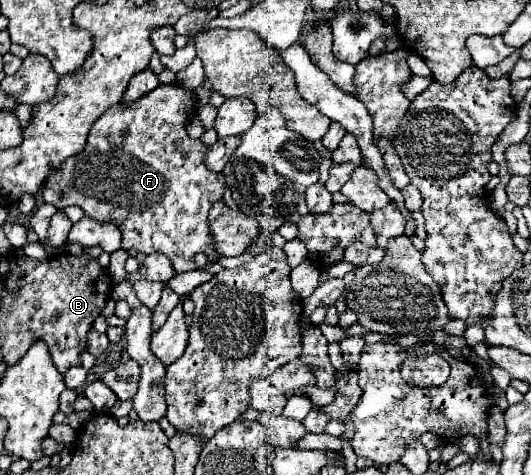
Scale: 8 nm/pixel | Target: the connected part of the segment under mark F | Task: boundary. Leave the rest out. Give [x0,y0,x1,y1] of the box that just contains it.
[43,83,225,273]

